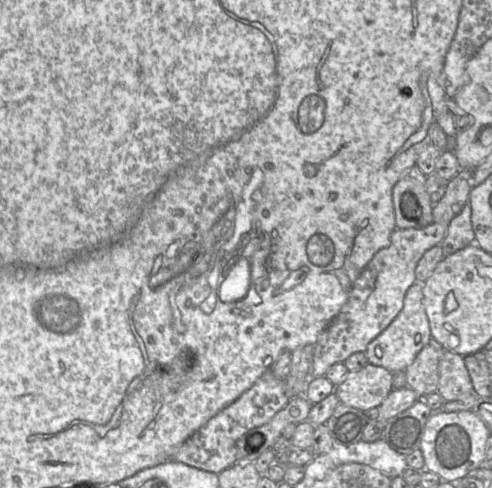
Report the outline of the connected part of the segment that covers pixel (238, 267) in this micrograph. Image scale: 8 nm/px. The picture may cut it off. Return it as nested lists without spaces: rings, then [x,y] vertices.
[[[240,258],[230,267],[218,288],[223,302],[235,302],[246,296],[250,287],[250,267],[246,258]]]

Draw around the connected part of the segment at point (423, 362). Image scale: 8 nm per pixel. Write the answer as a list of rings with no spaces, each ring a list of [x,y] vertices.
[[[435,339],[421,349],[415,360],[405,369],[407,386],[420,398],[438,389],[438,365],[445,349]]]

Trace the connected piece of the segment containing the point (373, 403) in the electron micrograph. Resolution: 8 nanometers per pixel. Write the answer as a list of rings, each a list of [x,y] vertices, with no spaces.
[[[368,363],[358,371],[348,371],[344,380],[335,387],[334,393],[339,402],[361,411],[367,411],[378,407],[393,390],[392,375],[389,370]]]

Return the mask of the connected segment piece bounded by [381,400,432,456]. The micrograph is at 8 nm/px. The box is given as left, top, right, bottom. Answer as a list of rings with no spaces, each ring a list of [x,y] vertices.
[[[416,401],[410,408],[390,418],[385,423],[381,437],[393,450],[409,455],[420,449],[425,426],[432,410],[423,401]]]

